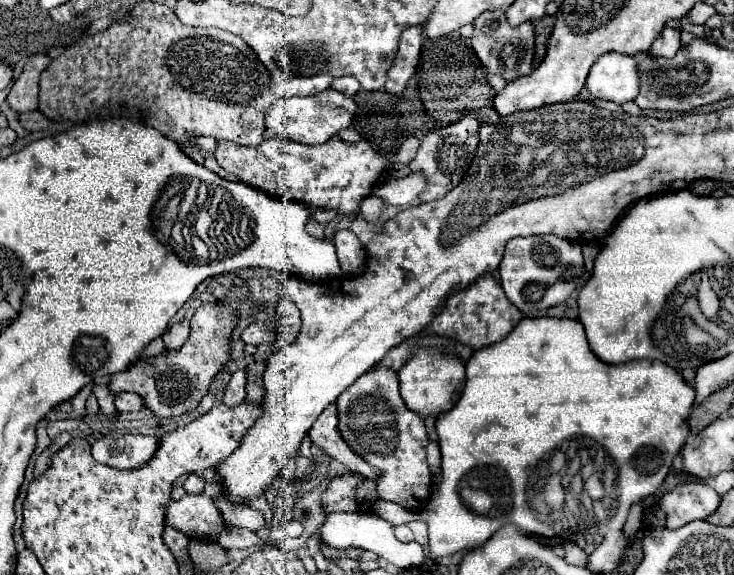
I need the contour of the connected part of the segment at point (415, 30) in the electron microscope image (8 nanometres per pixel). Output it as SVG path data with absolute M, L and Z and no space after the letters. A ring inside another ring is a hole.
M421 25L409 27L409 29L403 31L401 41L399 41L397 57L395 57L395 61L393 61L393 65L391 65L389 73L387 73L387 83L385 83L387 93L391 93L391 95L401 95L403 93L407 81L415 73L421 43L423 43Z

